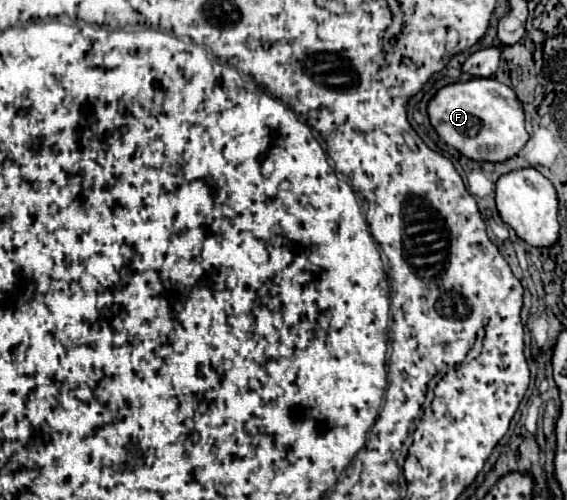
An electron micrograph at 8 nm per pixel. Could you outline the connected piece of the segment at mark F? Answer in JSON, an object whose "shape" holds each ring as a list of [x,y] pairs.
{"shape":[[[472,78],[442,88],[428,104],[428,114],[438,136],[466,158],[478,162],[504,162],[528,142],[522,102],[514,90],[494,78]]]}

